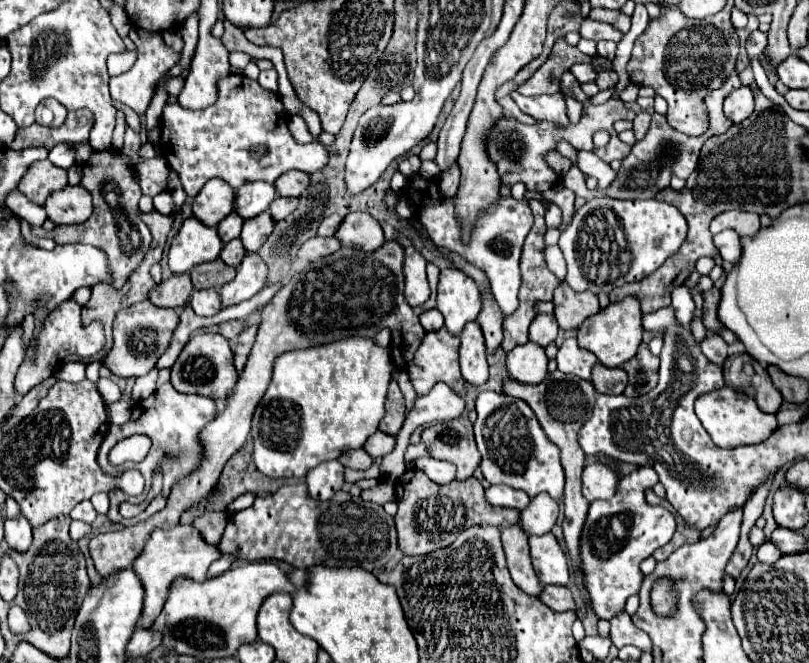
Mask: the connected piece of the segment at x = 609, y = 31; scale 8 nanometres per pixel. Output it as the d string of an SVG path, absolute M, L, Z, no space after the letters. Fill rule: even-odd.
M585 20L585 22L581 22L579 34L581 34L583 38L595 40L595 42L599 42L599 40L613 40L615 44L621 42L621 38L623 38L623 34L621 34L617 28L613 28L613 26L609 26L609 24L593 22L593 20Z

